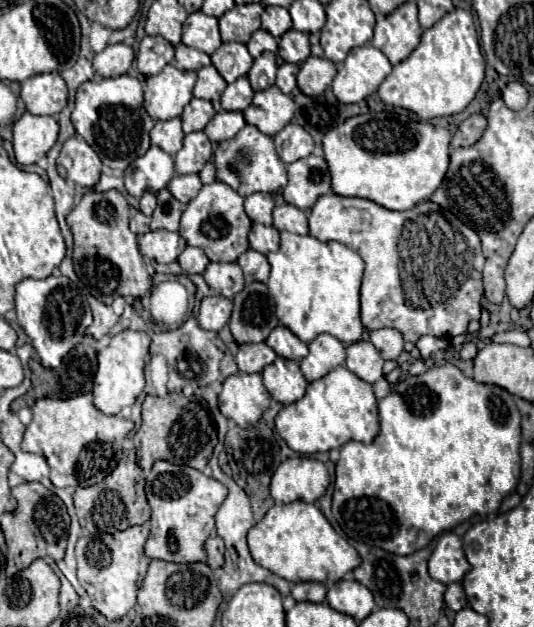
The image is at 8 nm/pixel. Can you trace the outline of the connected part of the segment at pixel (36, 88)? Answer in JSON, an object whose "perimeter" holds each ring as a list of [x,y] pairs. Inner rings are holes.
{"perimeter":[[[42,73],[22,83],[20,97],[34,115],[56,115],[68,103],[68,89],[58,73]]]}

